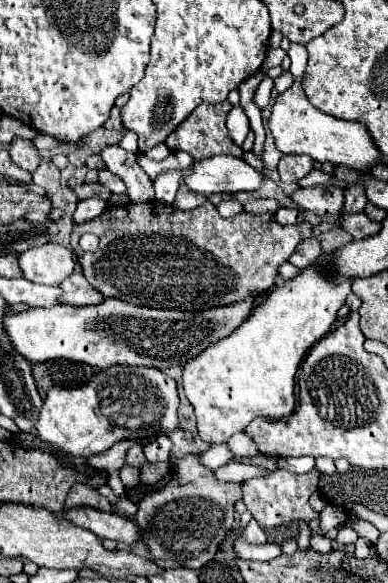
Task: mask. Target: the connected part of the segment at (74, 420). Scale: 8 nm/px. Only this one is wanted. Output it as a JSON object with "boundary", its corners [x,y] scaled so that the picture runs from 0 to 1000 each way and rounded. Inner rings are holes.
{"boundary":[[[286,626],[240,643],[214,664],[126,667],[90,736],[106,756],[224,787],[271,777],[317,753],[384,753],[461,736],[456,698],[456,657],[420,636]]]}

